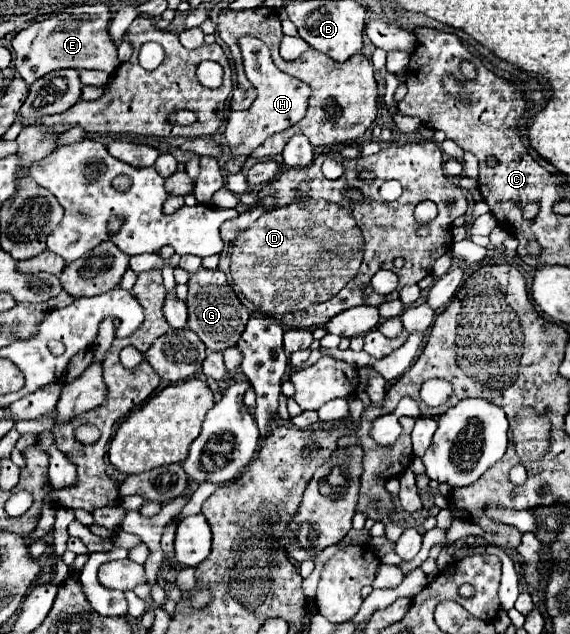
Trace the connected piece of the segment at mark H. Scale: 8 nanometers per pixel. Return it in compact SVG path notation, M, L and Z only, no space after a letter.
M249 35L239 37L239 47L241 47L245 75L253 83L257 97L255 97L255 101L249 109L229 113L225 137L227 137L227 143L229 143L231 155L249 157L251 151L257 149L269 135L285 131L305 117L311 89L309 89L307 83L299 81L297 77L291 77L291 75L279 71L277 65L273 63L271 55L269 55L269 47L261 39L249 37Z

